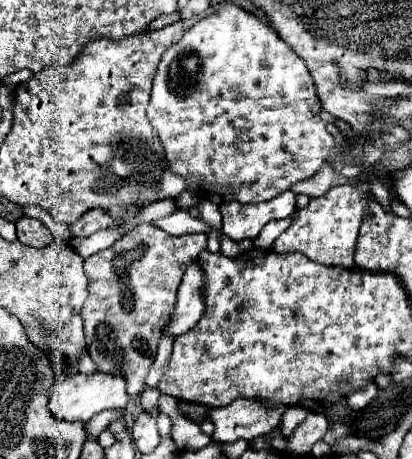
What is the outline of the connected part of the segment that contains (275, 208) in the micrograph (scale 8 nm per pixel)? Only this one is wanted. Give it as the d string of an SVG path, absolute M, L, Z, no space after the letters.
M286 191L270 201L264 203L238 203L238 201L228 201L222 203L220 207L222 215L222 231L234 239L256 239L260 229L272 221L272 219L286 219L294 213L296 209L296 195L292 191Z

